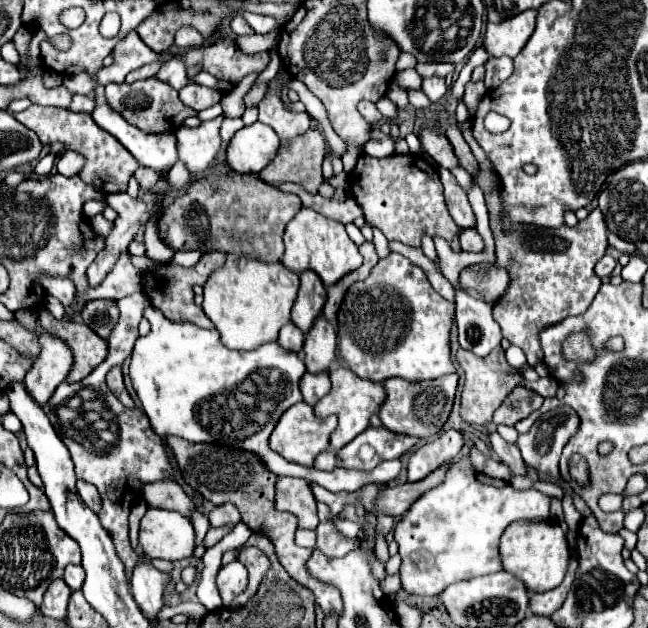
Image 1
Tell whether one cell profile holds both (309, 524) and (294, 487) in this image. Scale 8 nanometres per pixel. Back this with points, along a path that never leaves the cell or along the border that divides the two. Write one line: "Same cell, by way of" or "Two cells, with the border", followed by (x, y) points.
Same cell, by way of (301, 512)

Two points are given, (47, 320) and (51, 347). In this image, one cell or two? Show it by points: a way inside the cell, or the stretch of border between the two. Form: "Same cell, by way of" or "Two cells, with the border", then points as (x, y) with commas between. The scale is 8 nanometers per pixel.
Two cells, with the border (43, 331), (53, 333), (55, 337), (65, 342), (72, 351), (73, 364), (65, 381)

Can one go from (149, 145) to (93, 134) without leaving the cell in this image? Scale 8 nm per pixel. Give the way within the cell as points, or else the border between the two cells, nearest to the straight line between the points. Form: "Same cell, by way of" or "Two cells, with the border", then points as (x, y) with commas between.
Two cells, with the border (92, 115), (94, 122), (106, 132), (112, 134), (130, 152), (139, 166)

